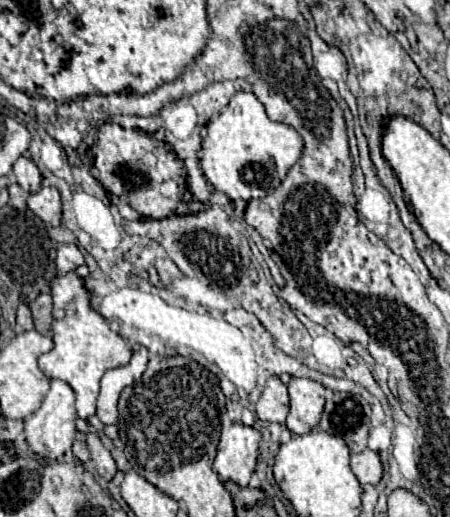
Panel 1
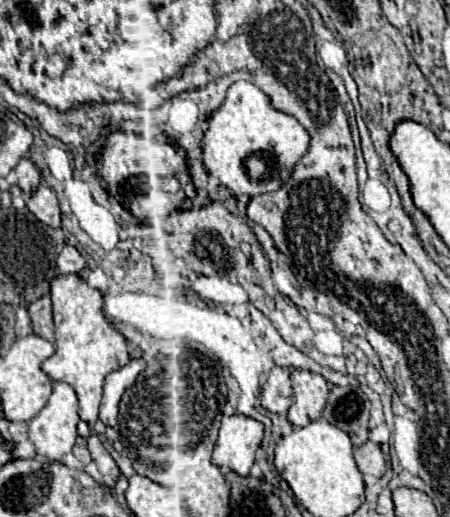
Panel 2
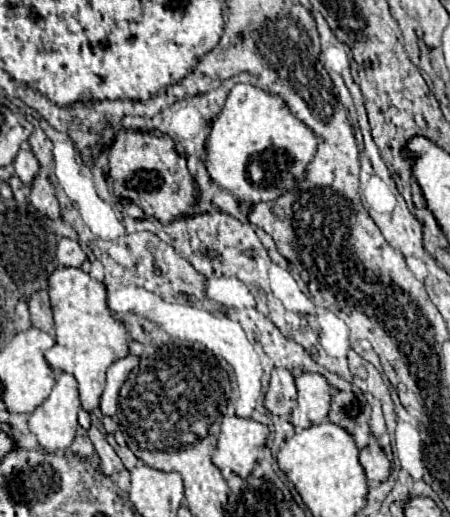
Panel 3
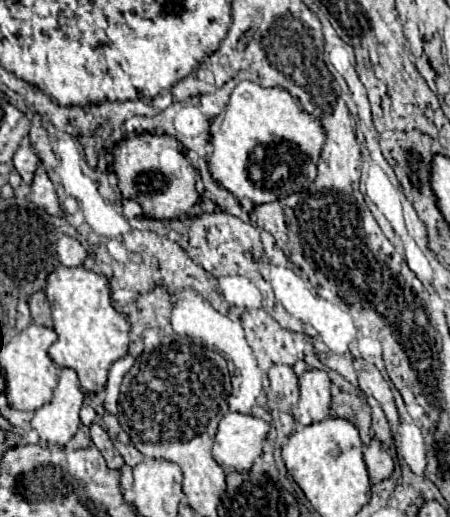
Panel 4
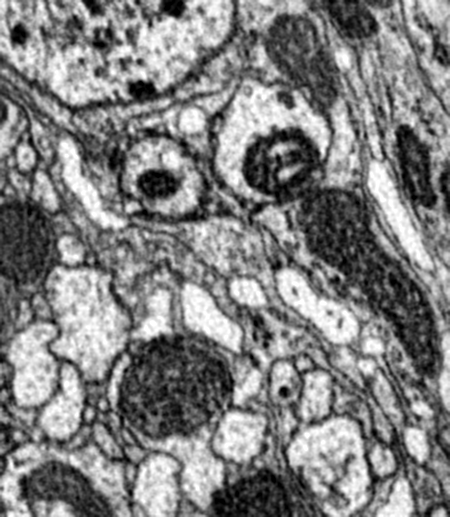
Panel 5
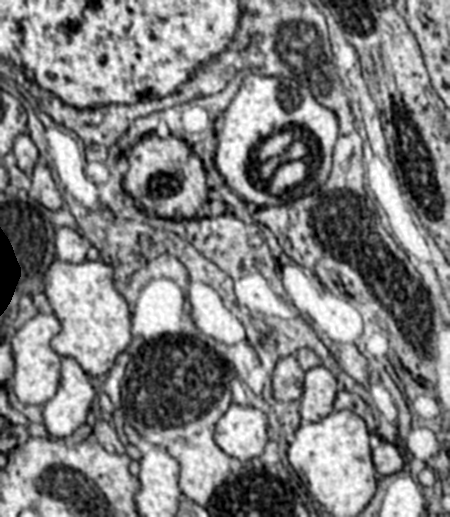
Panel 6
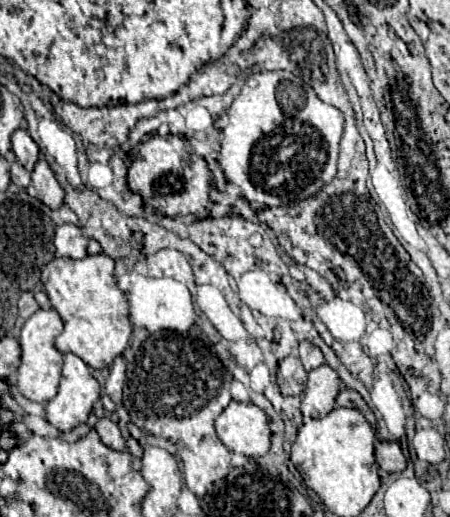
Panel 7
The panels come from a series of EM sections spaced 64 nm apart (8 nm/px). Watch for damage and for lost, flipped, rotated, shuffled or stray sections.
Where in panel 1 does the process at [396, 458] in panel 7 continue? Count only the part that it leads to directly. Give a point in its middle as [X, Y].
[367, 466]

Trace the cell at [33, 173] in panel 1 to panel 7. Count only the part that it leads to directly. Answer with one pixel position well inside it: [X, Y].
[27, 152]

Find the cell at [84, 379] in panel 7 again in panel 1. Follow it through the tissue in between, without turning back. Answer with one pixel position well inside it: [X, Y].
[51, 432]

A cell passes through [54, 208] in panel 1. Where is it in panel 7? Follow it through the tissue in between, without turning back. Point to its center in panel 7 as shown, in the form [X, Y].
[45, 187]

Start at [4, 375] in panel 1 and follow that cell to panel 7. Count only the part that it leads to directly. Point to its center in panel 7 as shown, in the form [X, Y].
[39, 376]

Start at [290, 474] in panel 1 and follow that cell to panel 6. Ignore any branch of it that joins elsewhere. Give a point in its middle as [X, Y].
[335, 456]

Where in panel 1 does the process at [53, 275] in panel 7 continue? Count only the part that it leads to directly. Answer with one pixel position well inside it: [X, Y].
[85, 347]

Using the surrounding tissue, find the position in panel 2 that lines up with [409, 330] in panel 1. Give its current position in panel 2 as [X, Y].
[408, 325]

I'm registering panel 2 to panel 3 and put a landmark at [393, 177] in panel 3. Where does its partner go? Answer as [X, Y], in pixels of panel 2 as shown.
[392, 172]

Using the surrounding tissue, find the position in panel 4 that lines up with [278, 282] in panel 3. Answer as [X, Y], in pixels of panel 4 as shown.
[278, 282]

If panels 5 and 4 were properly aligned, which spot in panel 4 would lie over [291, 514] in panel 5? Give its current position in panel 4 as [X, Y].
[291, 514]

